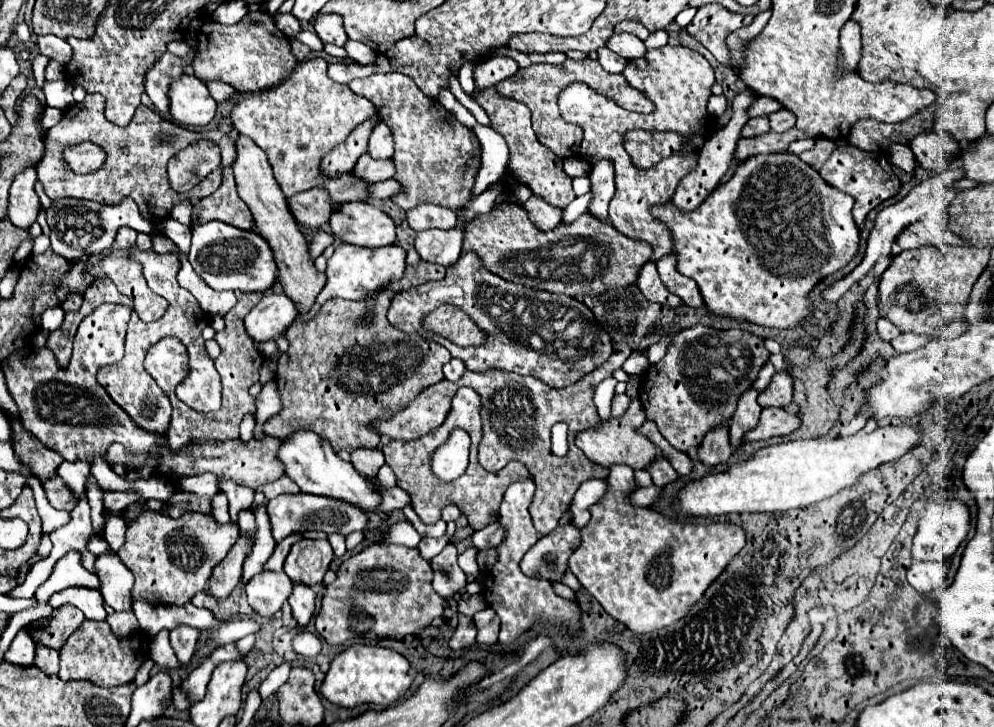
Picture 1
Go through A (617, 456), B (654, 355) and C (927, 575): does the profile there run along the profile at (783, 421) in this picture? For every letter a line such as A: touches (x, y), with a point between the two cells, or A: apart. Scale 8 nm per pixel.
A: apart
B: apart
C: apart

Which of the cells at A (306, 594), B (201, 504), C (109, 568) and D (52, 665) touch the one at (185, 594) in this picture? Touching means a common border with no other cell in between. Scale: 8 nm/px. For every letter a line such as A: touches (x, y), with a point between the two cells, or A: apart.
A: apart
B: touches (188, 511)
C: touches (129, 571)
D: apart

